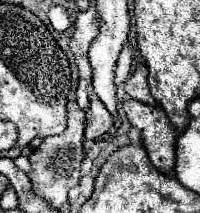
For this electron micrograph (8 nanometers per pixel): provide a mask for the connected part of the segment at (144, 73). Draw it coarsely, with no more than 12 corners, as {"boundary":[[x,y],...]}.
{"boundary":[[140,65],[124,91],[146,105],[156,105],[148,89],[148,67]]}

